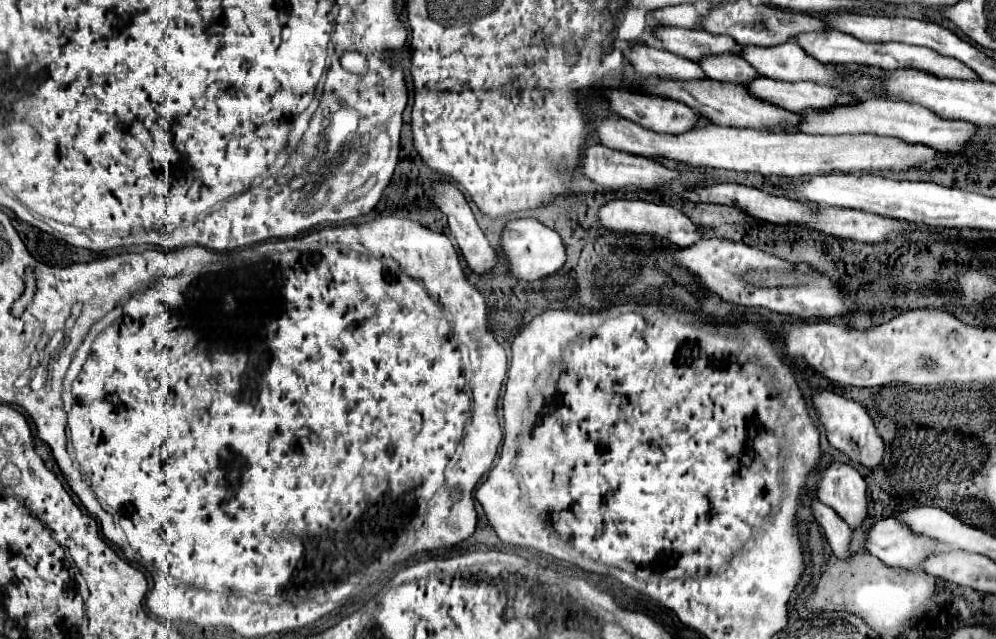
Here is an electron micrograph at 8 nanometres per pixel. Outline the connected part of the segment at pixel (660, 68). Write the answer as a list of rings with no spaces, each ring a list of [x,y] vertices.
[[[615,39],[611,43],[611,49],[621,51],[625,61],[631,63],[641,77],[669,77],[669,79],[681,79],[681,81],[705,79],[697,63],[681,55],[675,55],[671,51],[663,51],[649,45],[623,41],[623,39]]]

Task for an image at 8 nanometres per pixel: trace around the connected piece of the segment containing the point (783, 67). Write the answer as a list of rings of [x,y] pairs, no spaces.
[[[791,41],[775,47],[743,45],[739,55],[761,75],[779,81],[813,81],[831,85],[837,77],[833,65],[823,65],[817,59],[809,59],[809,55]]]

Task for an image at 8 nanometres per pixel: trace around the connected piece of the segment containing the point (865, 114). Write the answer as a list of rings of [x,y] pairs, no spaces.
[[[865,99],[855,105],[841,105],[841,107],[829,107],[821,111],[805,111],[799,113],[801,121],[795,125],[799,133],[807,135],[859,135],[859,133],[871,133],[881,137],[895,137],[905,143],[923,143],[927,147],[933,147],[937,151],[961,151],[965,143],[973,137],[975,125],[967,121],[949,121],[939,119],[937,115],[931,115],[931,111],[925,111],[925,107],[915,107],[915,103],[903,103],[893,99]]]

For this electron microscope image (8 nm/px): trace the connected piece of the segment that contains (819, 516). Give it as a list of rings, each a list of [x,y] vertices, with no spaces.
[[[817,497],[811,499],[811,511],[815,521],[823,527],[825,537],[833,549],[833,553],[839,559],[849,557],[849,541],[851,541],[851,527],[843,523],[843,519],[825,503],[821,503]]]

